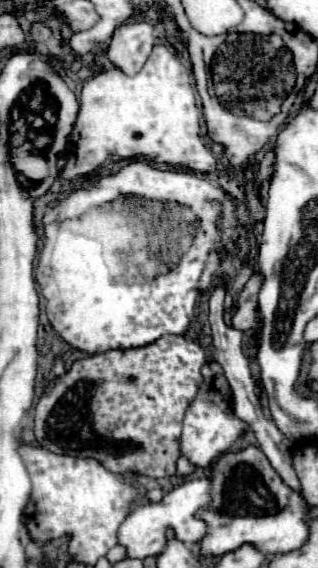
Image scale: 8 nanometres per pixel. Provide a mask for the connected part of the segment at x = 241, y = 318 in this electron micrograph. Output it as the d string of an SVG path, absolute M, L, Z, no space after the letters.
M254 273L238 297L238 309L232 319L232 327L240 331L260 329L262 317L258 315L258 291L262 287L262 275Z

